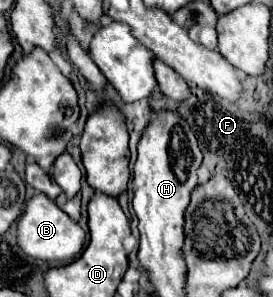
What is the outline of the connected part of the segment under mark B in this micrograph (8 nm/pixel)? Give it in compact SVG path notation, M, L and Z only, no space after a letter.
M36 193L26 203L26 211L18 219L16 233L20 249L24 249L24 253L28 253L30 257L42 261L70 261L82 251L86 239L84 229L76 221L72 221L52 199L44 197L44 193Z

